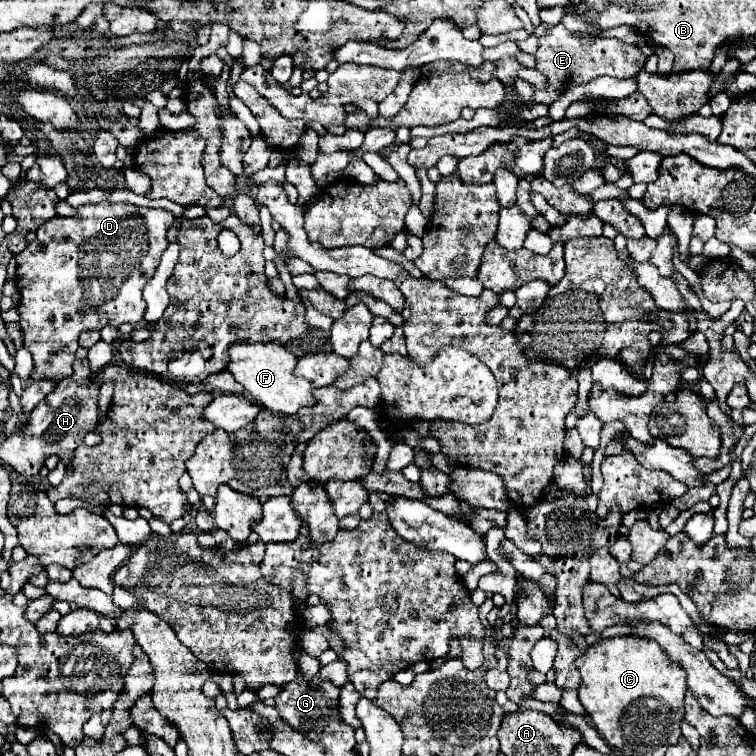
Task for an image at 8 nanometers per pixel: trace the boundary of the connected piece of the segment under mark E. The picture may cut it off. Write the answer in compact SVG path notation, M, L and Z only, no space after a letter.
M562 23L554 25L552 29L548 29L548 33L538 39L538 51L536 51L534 57L536 57L536 69L546 77L546 85L548 85L548 87L546 87L546 89L536 89L536 87L534 87L536 93L532 95L530 101L524 101L524 99L518 95L518 91L514 89L514 81L518 79L518 69L522 67L522 65L518 63L518 59L516 59L516 57L502 57L502 59L496 61L496 73L494 73L494 75L496 75L506 87L512 87L514 103L516 103L516 105L524 105L524 107L532 107L534 103L550 105L550 103L554 103L554 101L558 99L560 94L566 92L562 87L567 87L568 90L568 85L588 83L588 81L592 81L592 79L596 79L596 77L602 77L602 75L610 75L610 77L618 77L618 79L628 79L628 77L638 75L638 73L642 71L644 63L646 63L646 57L644 57L644 55L640 53L640 49L634 47L634 45L626 45L624 41L618 41L618 39L602 39L602 37L598 37L598 39L580 39L580 37L576 37L572 31L568 31Z

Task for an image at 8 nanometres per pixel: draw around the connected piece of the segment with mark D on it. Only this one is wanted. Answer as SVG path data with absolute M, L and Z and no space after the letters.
M102 201L102 203L90 203L90 205L82 205L76 209L76 215L72 217L54 217L54 219L48 219L40 225L38 229L38 237L26 245L26 249L18 255L16 263L18 263L18 269L16 269L16 287L20 291L20 327L22 327L22 339L24 339L24 347L32 353L34 357L34 373L32 373L32 379L34 381L42 381L42 379L48 379L48 381L62 381L64 377L70 377L72 375L72 363L74 363L76 356L76 349L78 349L78 337L82 331L90 331L90 329L102 329L106 325L110 327L118 327L122 323L140 323L142 317L144 317L144 309L146 309L146 303L142 299L142 289L144 285L148 283L148 279L154 275L158 263L160 263L160 255L162 251L168 247L168 239L166 239L166 231L168 227L174 223L174 215L170 211L164 211L164 209L146 209L146 207L136 207L136 205L130 205L130 203L108 203L108 201Z

